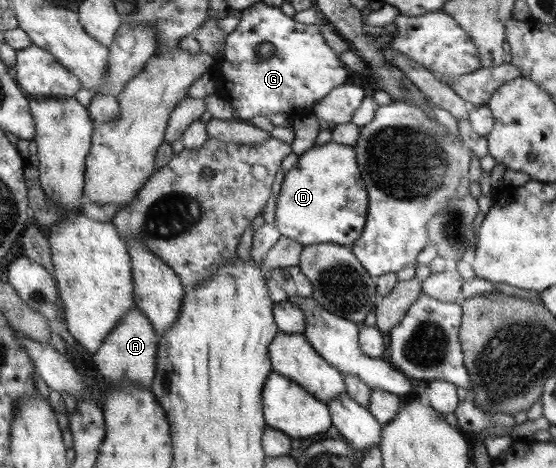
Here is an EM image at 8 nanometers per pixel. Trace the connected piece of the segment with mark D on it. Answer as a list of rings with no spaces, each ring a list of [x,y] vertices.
[[[334,141],[307,149],[298,156],[297,163],[283,173],[279,196],[275,200],[274,223],[282,237],[288,237],[300,245],[336,244],[351,247],[362,233],[366,223],[365,183],[357,167],[354,147]]]

